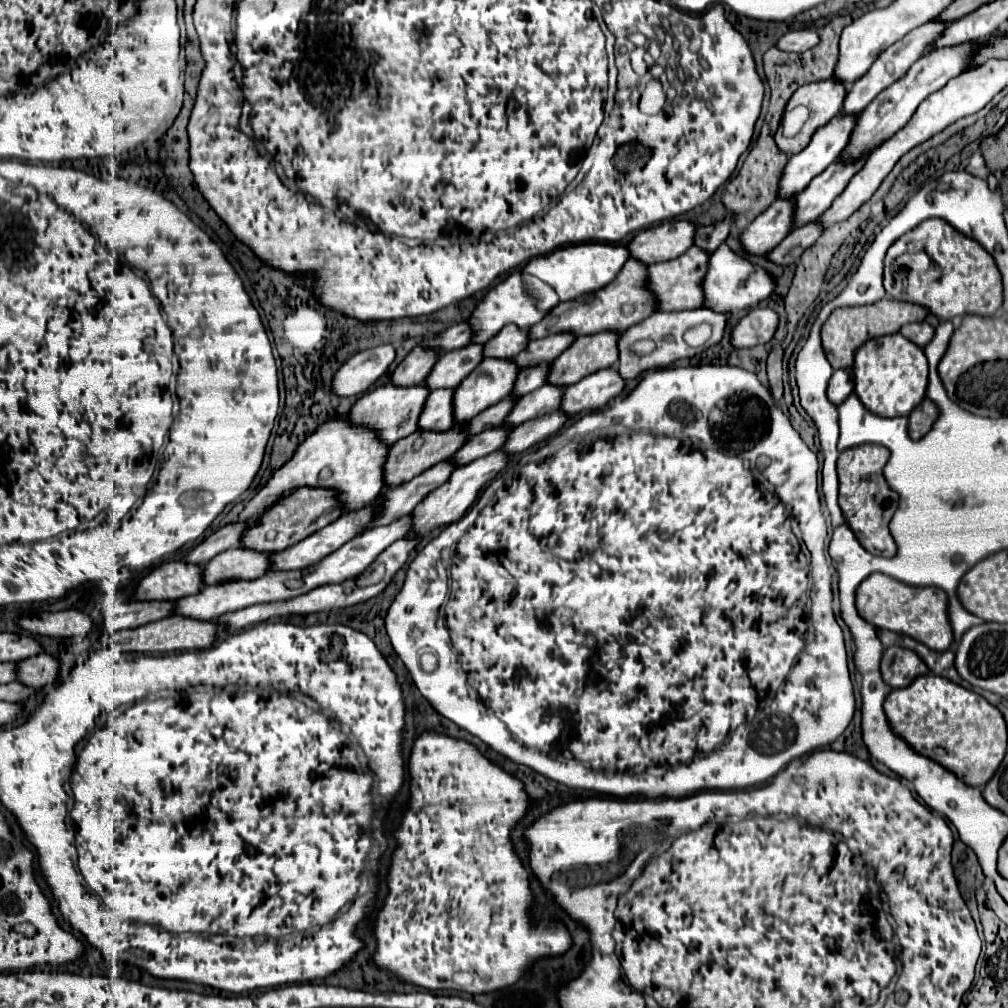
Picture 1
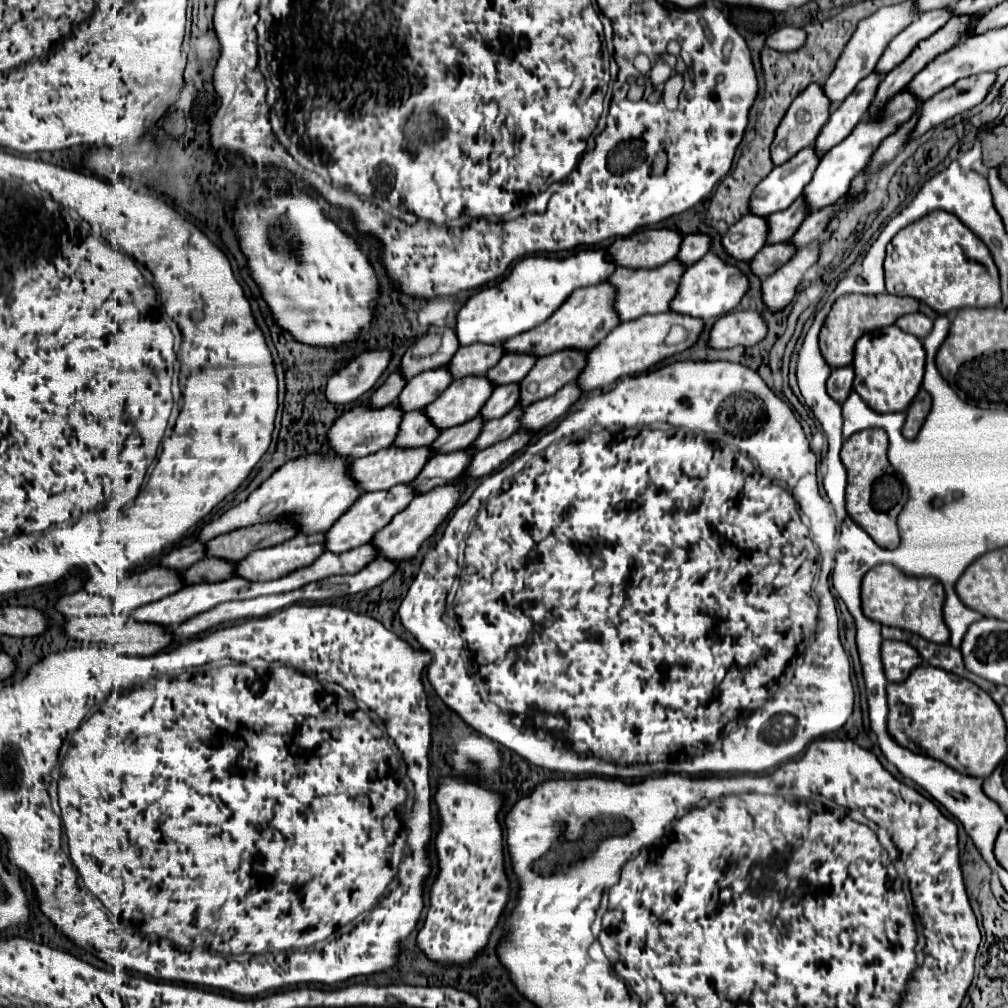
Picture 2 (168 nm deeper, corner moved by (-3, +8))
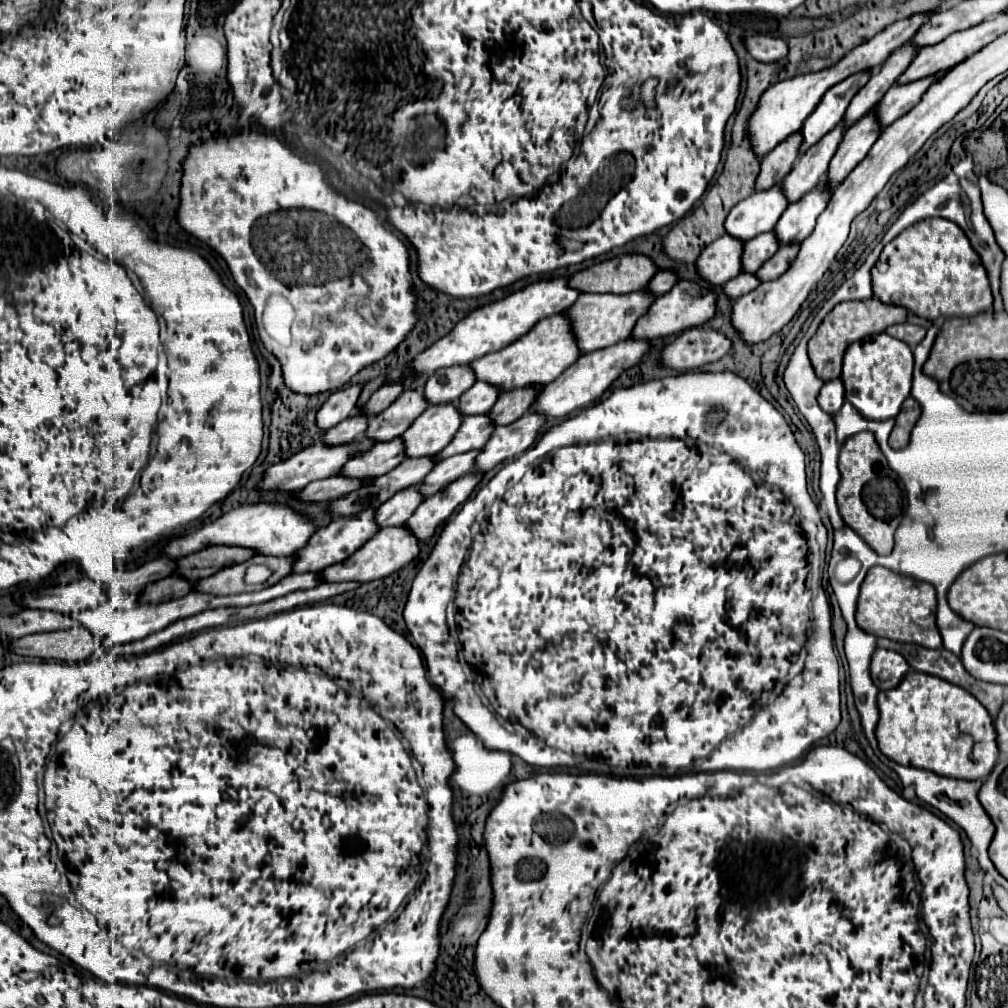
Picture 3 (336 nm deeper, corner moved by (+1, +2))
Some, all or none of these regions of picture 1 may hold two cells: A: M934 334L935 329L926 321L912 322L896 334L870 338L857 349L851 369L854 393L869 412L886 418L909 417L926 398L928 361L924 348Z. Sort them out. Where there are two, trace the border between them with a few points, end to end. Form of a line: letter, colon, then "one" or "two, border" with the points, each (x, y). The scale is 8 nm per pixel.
A: two, border (898, 332), (911, 340), (923, 349)

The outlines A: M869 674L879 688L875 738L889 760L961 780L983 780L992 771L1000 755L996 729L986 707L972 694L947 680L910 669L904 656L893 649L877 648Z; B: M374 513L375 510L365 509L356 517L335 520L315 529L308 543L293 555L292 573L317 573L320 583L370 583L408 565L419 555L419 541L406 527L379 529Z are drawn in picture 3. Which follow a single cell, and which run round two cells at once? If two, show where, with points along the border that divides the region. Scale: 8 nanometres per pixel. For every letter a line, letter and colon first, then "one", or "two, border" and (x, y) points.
A: two, border (910, 670), (894, 687), (879, 691)
B: two, border (379, 529), (350, 556), (342, 561), (326, 565), (316, 572)

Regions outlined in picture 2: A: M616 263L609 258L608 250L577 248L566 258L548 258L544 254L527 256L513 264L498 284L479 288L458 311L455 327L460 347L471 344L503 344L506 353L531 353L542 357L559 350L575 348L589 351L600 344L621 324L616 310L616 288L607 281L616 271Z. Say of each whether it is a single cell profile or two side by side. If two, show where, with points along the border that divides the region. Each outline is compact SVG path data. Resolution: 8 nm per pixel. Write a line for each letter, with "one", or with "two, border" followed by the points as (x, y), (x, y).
A: two, border (606, 281), (578, 287), (541, 323), (509, 337), (502, 343)

